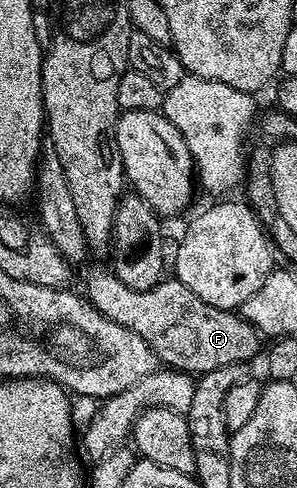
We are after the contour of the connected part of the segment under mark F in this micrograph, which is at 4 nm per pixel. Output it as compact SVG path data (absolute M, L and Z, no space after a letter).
M95 265L87 273L87 293L86 300L95 306L95 310L101 315L105 315L113 323L121 327L129 327L129 331L137 331L145 343L155 352L156 358L164 366L180 369L183 373L192 375L202 375L209 371L217 371L217 367L229 367L230 365L241 365L250 362L250 357L260 356L261 334L254 325L250 325L238 312L221 307L213 307L205 303L205 299L193 295L185 283L177 279L164 279L157 287L149 291L133 291L117 279L117 275L107 266Z

